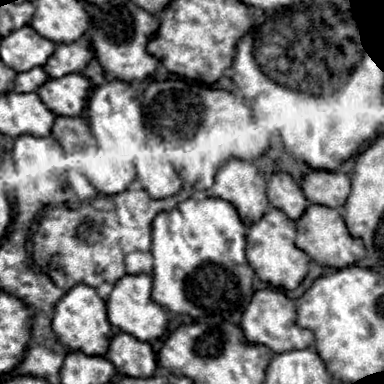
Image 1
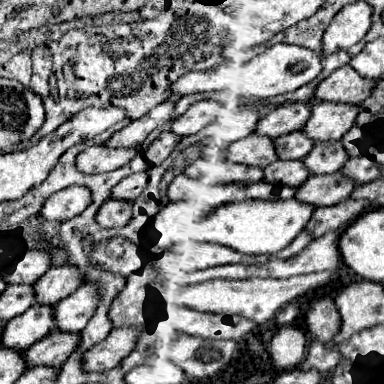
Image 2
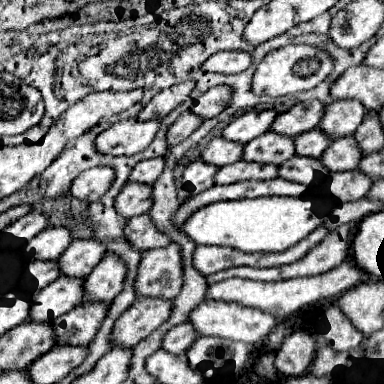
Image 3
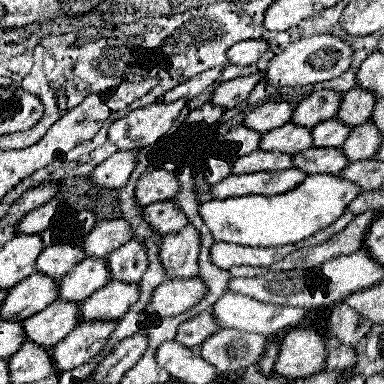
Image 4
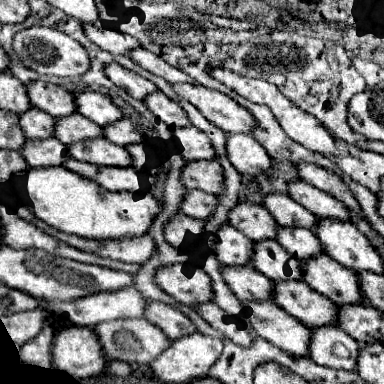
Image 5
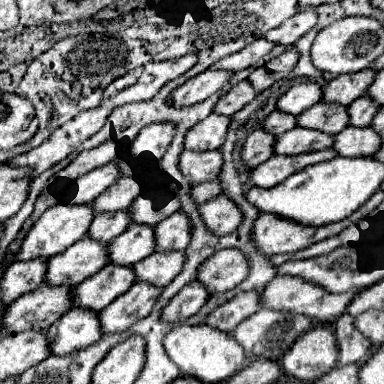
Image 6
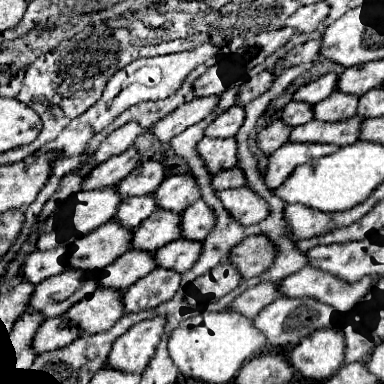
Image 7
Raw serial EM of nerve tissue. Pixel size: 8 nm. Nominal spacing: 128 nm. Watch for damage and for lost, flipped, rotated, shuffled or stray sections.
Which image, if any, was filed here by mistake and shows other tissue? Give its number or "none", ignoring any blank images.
1

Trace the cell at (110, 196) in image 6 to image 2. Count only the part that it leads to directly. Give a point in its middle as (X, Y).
(30, 265)

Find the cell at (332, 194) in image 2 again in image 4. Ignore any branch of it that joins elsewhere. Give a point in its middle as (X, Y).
(369, 175)

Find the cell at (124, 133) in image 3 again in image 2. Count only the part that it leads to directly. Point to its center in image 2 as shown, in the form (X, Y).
(97, 160)

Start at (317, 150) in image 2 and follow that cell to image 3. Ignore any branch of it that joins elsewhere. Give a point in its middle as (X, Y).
(343, 156)

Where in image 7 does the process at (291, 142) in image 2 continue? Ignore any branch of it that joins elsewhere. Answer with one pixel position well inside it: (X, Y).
(376, 103)

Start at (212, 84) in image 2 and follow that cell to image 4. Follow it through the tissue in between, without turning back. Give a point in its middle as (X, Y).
(244, 54)

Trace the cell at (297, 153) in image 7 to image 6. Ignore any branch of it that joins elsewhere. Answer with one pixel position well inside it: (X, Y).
(268, 175)

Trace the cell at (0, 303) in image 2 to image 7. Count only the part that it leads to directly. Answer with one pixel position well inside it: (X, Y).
(133, 211)

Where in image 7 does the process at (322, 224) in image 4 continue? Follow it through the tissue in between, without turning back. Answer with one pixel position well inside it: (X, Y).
(335, 184)

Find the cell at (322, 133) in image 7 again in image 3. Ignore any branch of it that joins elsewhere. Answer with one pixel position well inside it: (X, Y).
(238, 172)

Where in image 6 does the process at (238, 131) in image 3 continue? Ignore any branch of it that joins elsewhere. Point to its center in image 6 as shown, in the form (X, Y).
(298, 98)

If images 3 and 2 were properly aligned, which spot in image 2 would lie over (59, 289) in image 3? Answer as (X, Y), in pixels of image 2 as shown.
(57, 296)

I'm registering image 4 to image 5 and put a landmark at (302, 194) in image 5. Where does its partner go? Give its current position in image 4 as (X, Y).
(81, 194)

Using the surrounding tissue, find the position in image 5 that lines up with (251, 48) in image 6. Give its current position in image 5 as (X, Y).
(132, 48)

